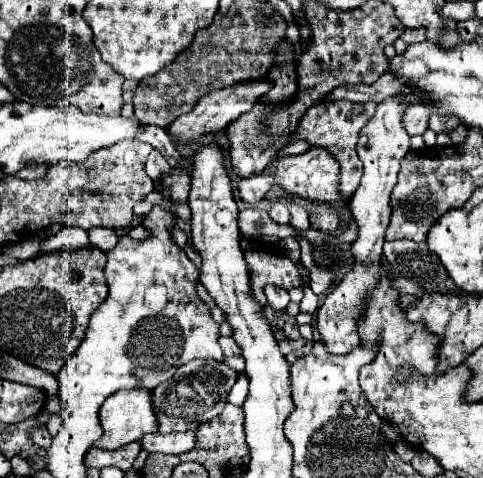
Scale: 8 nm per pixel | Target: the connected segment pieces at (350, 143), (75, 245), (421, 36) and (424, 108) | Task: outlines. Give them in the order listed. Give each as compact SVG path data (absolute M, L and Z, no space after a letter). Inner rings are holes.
M329 100L329 102L317 102L313 108L309 108L309 112L303 116L299 130L291 136L293 140L305 138L309 140L313 146L321 146L321 148L329 148L329 152L333 152L337 156L337 162L341 164L341 194L347 198L353 196L353 192L359 186L363 168L361 168L361 160L357 156L357 138L361 128L369 122L369 118L375 112L375 102L351 102L351 100Z
M65 226L59 234L49 236L41 244L41 254L73 250L89 246L89 237L85 230L77 226Z
M405 28L403 34L399 36L405 44L417 44L417 42L423 42L425 40L425 30L421 28Z
M423 102L411 104L407 108L407 114L405 114L405 120L403 122L405 122L405 130L409 132L409 136L423 134L427 130L429 114L431 114L431 106L429 104L423 104Z

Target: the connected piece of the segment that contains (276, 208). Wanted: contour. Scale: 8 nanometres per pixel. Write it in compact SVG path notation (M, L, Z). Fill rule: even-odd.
M277 200L269 212L271 220L275 220L277 224L289 224L291 220L291 214L289 214L289 208L287 208L287 202L285 200Z

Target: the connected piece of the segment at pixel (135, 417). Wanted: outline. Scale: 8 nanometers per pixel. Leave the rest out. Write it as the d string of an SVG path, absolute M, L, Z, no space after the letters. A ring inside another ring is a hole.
M121 390L111 394L99 410L99 420L103 426L103 436L93 446L103 450L117 450L125 444L139 440L147 432L157 432L157 420L153 416L149 390Z

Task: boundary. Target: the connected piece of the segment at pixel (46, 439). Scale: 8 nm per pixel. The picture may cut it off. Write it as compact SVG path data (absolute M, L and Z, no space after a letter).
M35 426L35 428L31 428L29 430L29 438L33 440L33 444L37 444L37 446L41 446L41 448L49 448L51 446L51 436L49 436L49 432L47 432L47 428L43 426Z

